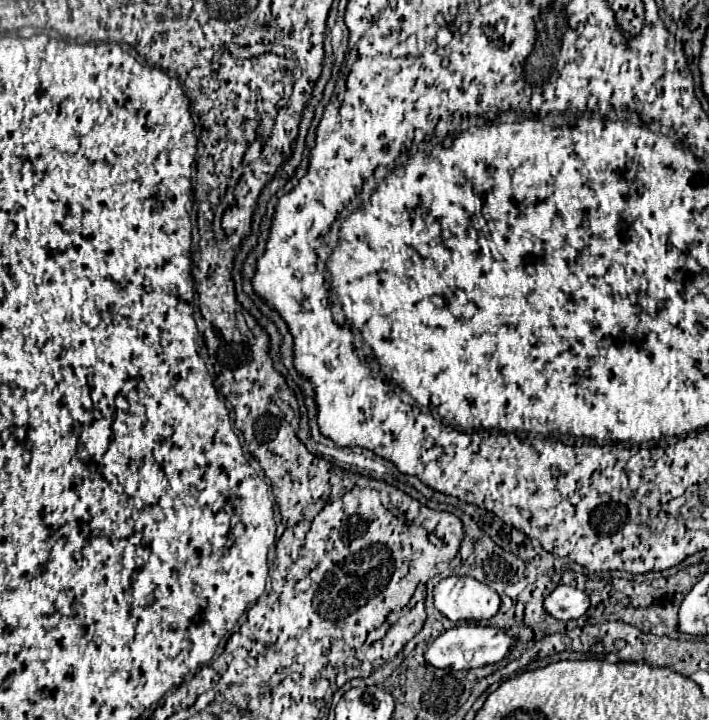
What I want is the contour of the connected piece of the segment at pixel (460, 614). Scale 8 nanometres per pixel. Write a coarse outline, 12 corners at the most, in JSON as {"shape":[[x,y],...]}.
{"shape":[[472,577],[434,587],[450,621],[486,621],[500,597]]}

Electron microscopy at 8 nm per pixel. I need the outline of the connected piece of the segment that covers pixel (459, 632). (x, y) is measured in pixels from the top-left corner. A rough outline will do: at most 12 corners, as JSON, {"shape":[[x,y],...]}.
{"shape":[[458,625],[424,657],[436,669],[504,659],[514,639],[496,627]]}

